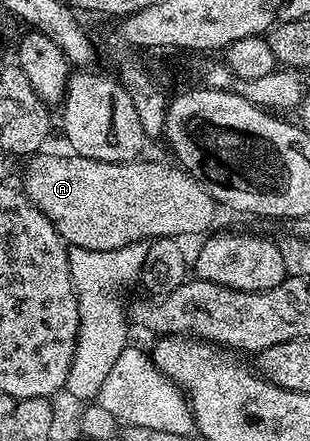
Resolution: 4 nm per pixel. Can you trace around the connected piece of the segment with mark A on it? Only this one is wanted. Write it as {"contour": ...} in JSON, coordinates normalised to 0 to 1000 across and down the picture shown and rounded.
{"contour":[[[119,349],[90,365],[94,383],[81,390],[81,420],[74,433],[100,456],[129,476],[145,492],[171,501],[177,522],[197,533],[197,542],[213,556],[265,560],[268,567],[294,569],[352,569],[371,567],[377,560],[410,558],[416,551],[442,551],[452,544],[477,544],[484,549],[510,540],[587,540],[584,535],[635,535],[645,526],[671,528],[674,515],[687,508],[687,497],[700,490],[706,465],[700,456],[681,449],[681,440],[668,440],[661,424],[642,415],[626,399],[613,399],[594,381],[545,372],[490,372],[471,358],[445,358],[413,372],[361,372],[358,367],[332,367],[329,363],[297,363],[277,354],[245,349],[219,349],[223,354],[145,354],[148,349]]]}

